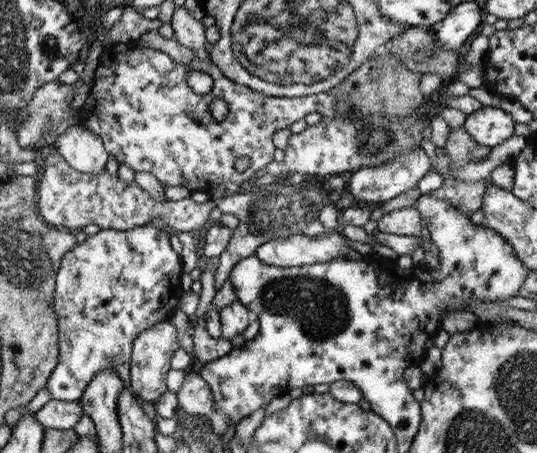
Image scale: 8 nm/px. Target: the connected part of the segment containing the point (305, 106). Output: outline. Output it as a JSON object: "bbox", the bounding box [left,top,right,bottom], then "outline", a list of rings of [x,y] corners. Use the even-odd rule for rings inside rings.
{"bbox":[77,40,334,193],"outline":[[[137,40],[124,43],[105,44],[100,54],[93,83],[89,90],[89,103],[84,103],[78,112],[77,126],[85,126],[102,143],[104,150],[119,165],[129,167],[133,173],[148,172],[162,187],[179,186],[188,192],[210,193],[221,183],[233,182],[242,186],[245,181],[272,161],[272,135],[277,130],[287,129],[293,122],[306,114],[330,114],[334,97],[318,93],[303,97],[267,97],[237,84],[222,75],[213,64],[194,57],[187,64],[177,64],[173,58],[151,46],[139,46]],[[200,70],[212,78],[208,94],[195,94],[187,85],[187,74]],[[213,99],[223,99],[227,103],[227,115],[216,122],[210,114],[209,105]],[[247,158],[249,166],[240,174],[235,172],[235,160]]]}

